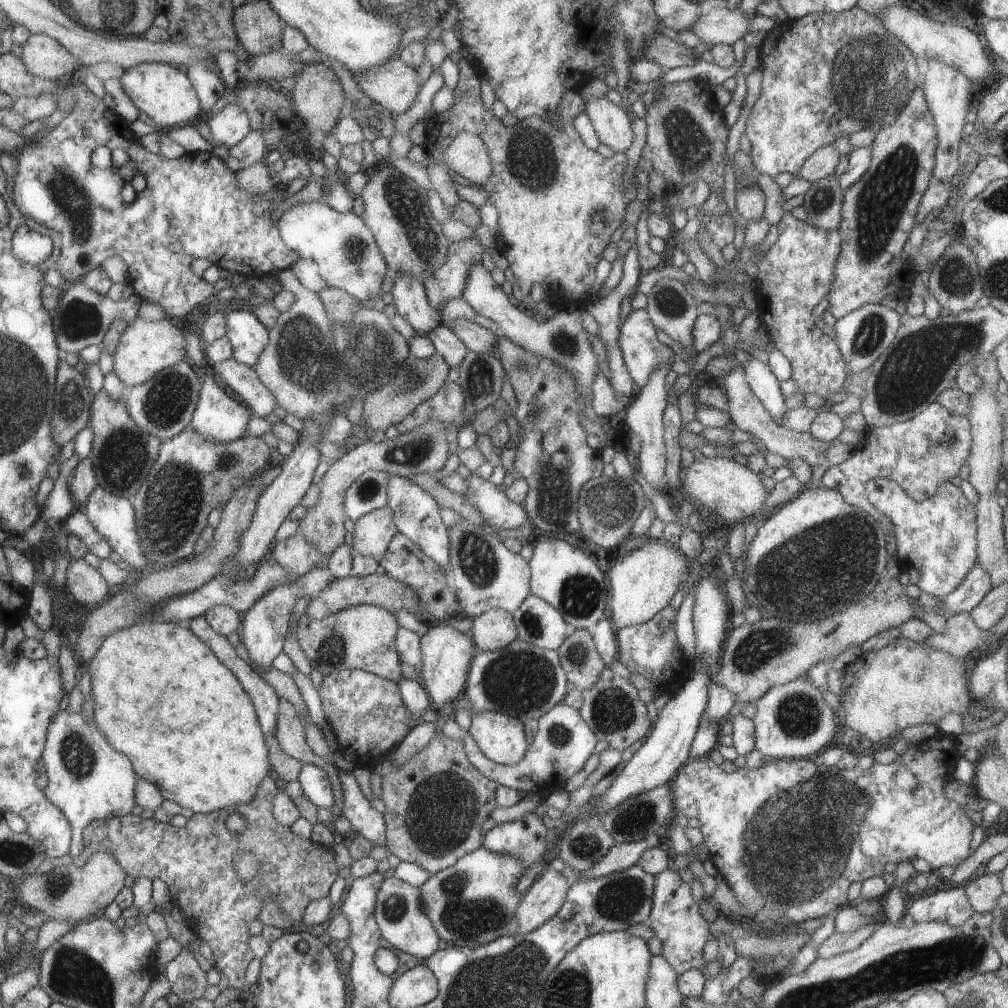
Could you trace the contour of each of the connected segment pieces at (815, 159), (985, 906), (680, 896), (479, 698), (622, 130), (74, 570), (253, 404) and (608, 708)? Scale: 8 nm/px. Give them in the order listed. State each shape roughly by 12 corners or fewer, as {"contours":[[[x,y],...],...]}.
{"contours":[[[827,144],[807,158],[797,178],[810,184],[834,173],[839,152]],[[997,874],[963,885],[972,911],[991,913],[1002,887]],[[669,866],[644,924],[677,975],[703,974],[709,923]],[[516,639],[477,652],[471,715],[538,720],[562,702],[555,649]],[[603,96],[584,113],[600,144],[626,152],[627,112]],[[72,561],[66,588],[80,604],[99,606],[114,591],[99,569]],[[229,359],[208,369],[255,417],[277,407],[253,367]],[[608,667],[579,716],[622,752],[652,728],[638,691]]]}

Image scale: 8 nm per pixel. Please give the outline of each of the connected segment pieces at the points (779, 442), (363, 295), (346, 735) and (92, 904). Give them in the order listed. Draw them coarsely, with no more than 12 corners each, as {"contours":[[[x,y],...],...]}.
{"contours":[[[739,363],[719,382],[738,430],[769,453],[801,458],[821,488],[827,468],[855,449],[777,425],[745,382]],[[299,202],[277,229],[303,288],[383,298],[389,273],[357,214]],[[362,669],[316,690],[337,750],[370,770],[438,709],[413,716]],[[111,852],[25,878],[19,903],[54,920],[90,921],[125,872]]]}

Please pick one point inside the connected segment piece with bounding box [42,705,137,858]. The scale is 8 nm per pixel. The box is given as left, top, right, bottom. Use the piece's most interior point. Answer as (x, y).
(89, 780)

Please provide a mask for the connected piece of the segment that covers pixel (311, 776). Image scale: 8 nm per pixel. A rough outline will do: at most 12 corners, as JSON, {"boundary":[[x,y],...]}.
{"boundary":[[302,764],[297,781],[307,799],[331,809],[333,790],[323,769]]}

